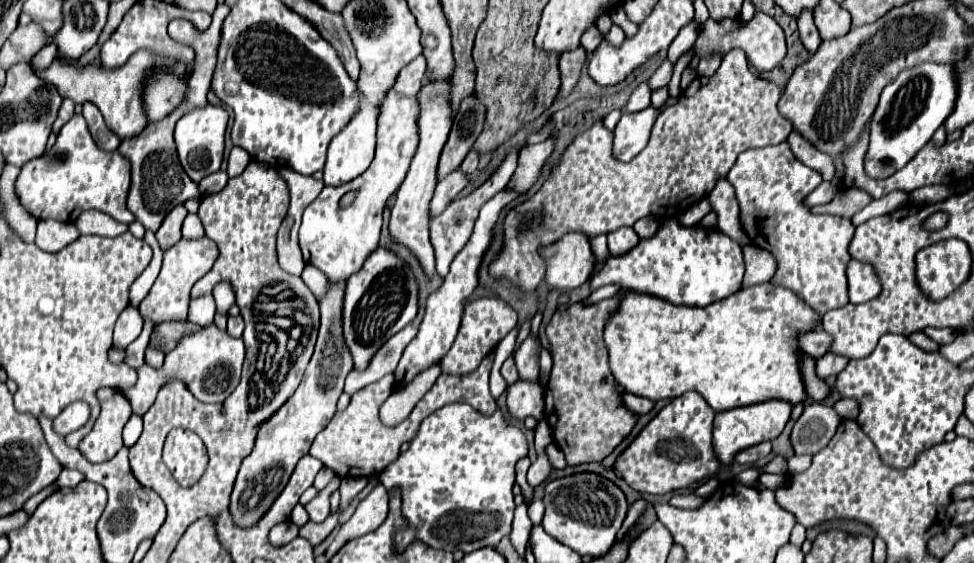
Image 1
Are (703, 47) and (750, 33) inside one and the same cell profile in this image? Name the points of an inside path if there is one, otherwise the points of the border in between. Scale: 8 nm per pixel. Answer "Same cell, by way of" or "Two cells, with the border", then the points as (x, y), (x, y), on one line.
Same cell, by way of (726, 40)

